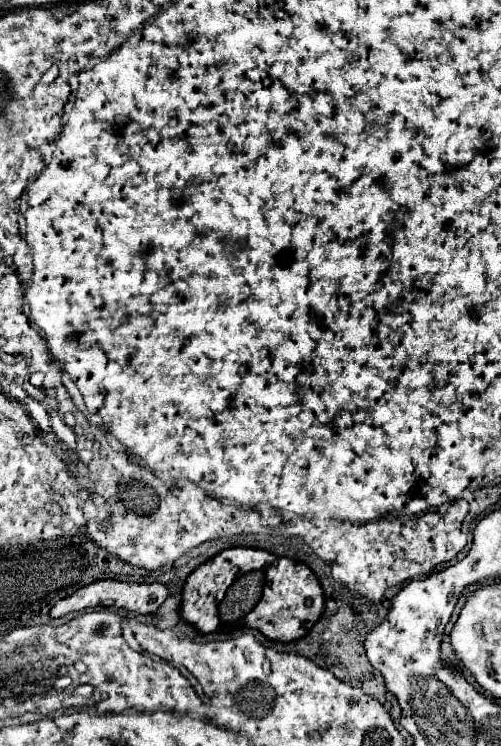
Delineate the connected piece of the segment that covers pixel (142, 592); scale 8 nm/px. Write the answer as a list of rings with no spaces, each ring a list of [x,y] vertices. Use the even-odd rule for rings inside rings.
[[[104,579],[100,583],[92,583],[88,587],[82,587],[80,591],[76,591],[70,597],[64,597],[60,603],[56,603],[56,607],[52,607],[50,617],[58,619],[58,617],[64,617],[72,611],[82,611],[82,609],[90,609],[90,607],[98,607],[98,605],[126,609],[132,613],[146,615],[146,613],[154,613],[164,603],[166,595],[168,595],[168,589],[162,583],[120,583],[114,579]]]

